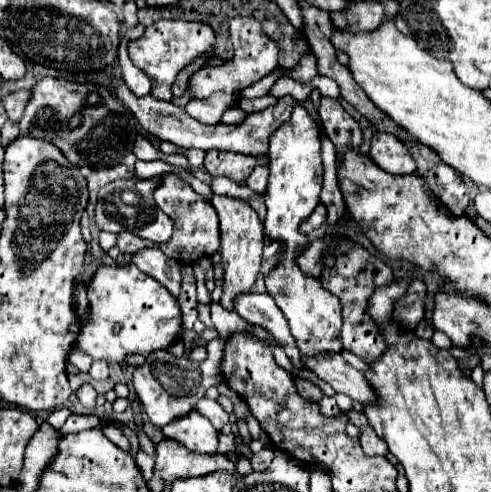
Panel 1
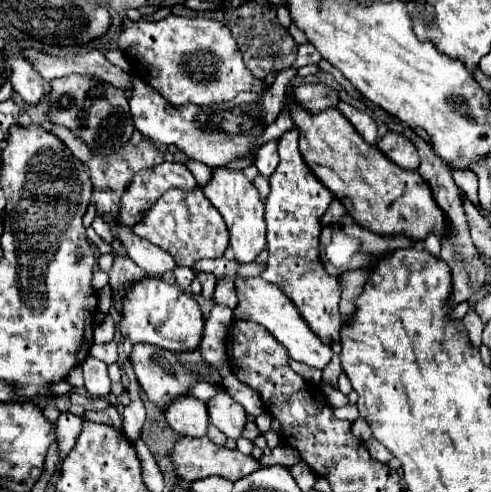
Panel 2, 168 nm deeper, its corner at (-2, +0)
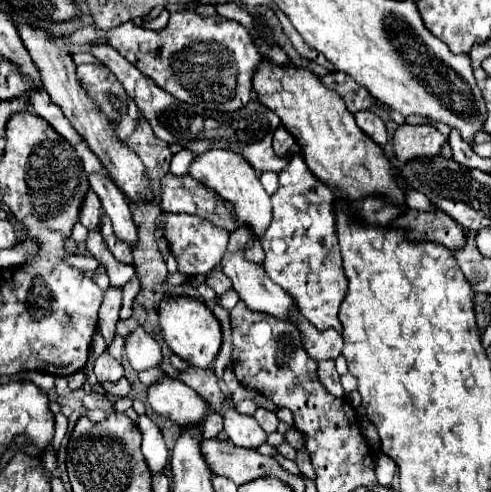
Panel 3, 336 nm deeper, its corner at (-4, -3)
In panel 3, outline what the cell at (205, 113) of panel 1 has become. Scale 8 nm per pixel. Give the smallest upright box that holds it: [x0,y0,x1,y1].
[54,10,262,112]

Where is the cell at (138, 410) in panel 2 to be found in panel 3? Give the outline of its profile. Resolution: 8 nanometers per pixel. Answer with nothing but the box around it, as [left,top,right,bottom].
[136,414,168,472]

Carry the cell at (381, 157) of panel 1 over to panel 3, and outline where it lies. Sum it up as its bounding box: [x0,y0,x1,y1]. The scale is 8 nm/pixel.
[392,124,446,164]

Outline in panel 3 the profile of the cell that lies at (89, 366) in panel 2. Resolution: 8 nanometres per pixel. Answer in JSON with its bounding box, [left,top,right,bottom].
[94,354,124,384]

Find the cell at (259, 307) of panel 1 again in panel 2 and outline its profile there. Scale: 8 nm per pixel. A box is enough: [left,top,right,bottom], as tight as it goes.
[212,279,238,309]

